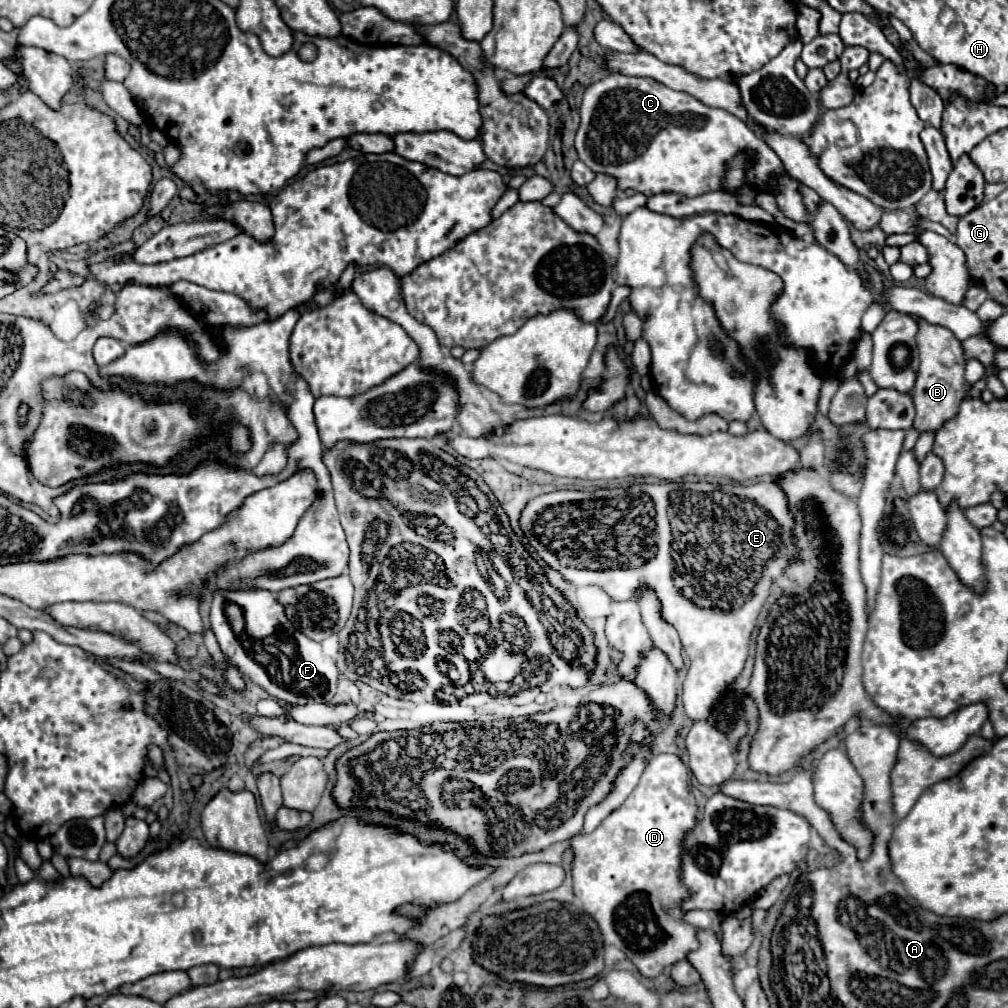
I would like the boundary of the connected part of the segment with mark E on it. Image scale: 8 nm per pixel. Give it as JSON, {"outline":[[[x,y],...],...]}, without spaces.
{"outline":[[[661,481],[661,483],[635,483],[631,487],[625,487],[625,489],[597,489],[597,491],[553,491],[553,493],[545,493],[545,495],[539,495],[535,497],[533,501],[527,503],[527,507],[523,509],[521,513],[521,529],[523,533],[527,535],[529,543],[537,549],[539,557],[549,563],[551,567],[559,569],[563,573],[563,577],[571,583],[577,583],[583,579],[585,573],[591,573],[591,583],[603,587],[613,599],[617,601],[623,601],[623,599],[635,599],[637,595],[637,589],[639,585],[649,585],[655,589],[655,593],[659,595],[661,603],[663,603],[663,609],[661,609],[661,615],[665,621],[669,621],[679,637],[681,637],[681,643],[683,643],[683,649],[687,651],[689,659],[691,659],[691,667],[689,667],[689,673],[683,681],[683,707],[685,707],[685,713],[693,719],[693,721],[699,721],[699,719],[707,719],[713,711],[713,707],[717,705],[717,701],[723,699],[725,691],[731,687],[731,683],[735,681],[735,677],[741,673],[743,665],[745,665],[745,659],[747,659],[747,651],[749,651],[749,637],[751,637],[751,631],[755,629],[755,621],[757,621],[757,615],[769,595],[769,587],[771,587],[771,581],[781,575],[781,571],[791,563],[795,561],[795,545],[793,545],[793,539],[791,539],[791,527],[793,527],[793,517],[789,513],[789,507],[787,507],[787,499],[785,499],[785,493],[777,487],[775,481],[757,481],[757,483],[751,483],[751,485],[717,485],[717,483],[707,483],[707,481],[697,481],[697,483],[691,483],[691,481]]]}

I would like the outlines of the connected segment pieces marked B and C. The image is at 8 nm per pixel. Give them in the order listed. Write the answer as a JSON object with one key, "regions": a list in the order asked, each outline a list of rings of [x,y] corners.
{"regions":[[[[919,319],[919,335],[917,335],[917,345],[919,345],[919,371],[917,371],[917,381],[911,391],[913,403],[915,403],[915,423],[913,427],[919,433],[931,431],[937,433],[937,427],[945,423],[945,419],[953,419],[957,415],[957,407],[961,405],[961,399],[965,399],[965,359],[963,359],[963,347],[961,341],[945,327],[939,325],[929,325]]],[[[611,73],[585,89],[581,103],[581,127],[575,137],[575,149],[579,159],[591,171],[613,175],[617,179],[619,193],[633,189],[647,197],[663,191],[675,191],[685,197],[697,197],[709,191],[719,191],[723,189],[721,177],[725,171],[725,163],[737,151],[745,149],[757,153],[757,161],[747,173],[749,185],[753,185],[757,191],[767,191],[771,187],[771,173],[783,169],[783,163],[781,159],[777,159],[777,155],[773,155],[773,149],[767,143],[763,143],[761,137],[757,137],[753,129],[747,127],[747,123],[741,123],[741,119],[729,115],[729,111],[709,107],[699,99],[693,99],[689,93],[673,91],[651,77],[631,77],[621,73]]]]}

